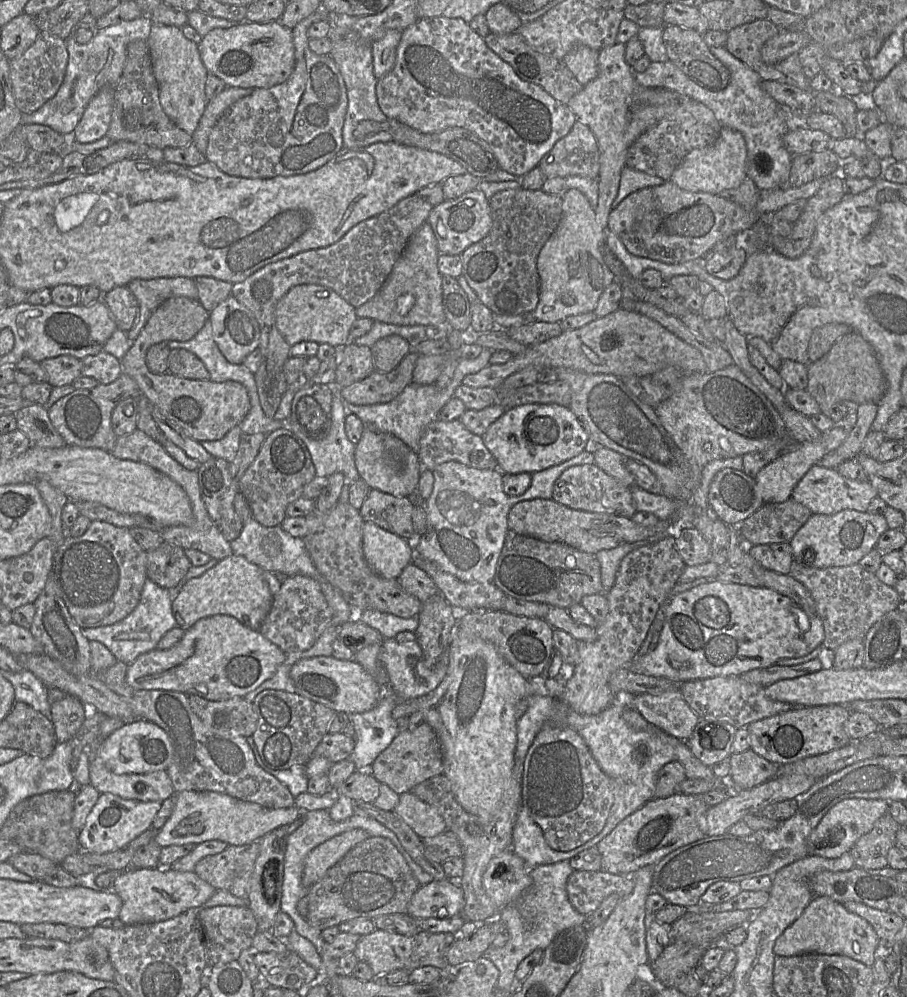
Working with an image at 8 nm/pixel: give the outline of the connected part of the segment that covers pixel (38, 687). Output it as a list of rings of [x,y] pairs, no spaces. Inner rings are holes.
[[[23,669],[20,672],[1,670],[15,690],[15,702],[24,702],[50,719],[51,704],[48,700],[48,688],[33,672]]]

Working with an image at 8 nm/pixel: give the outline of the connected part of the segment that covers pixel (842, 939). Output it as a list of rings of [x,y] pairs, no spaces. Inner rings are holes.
[[[814,896],[802,915],[776,939],[773,952],[780,957],[791,957],[810,953],[843,955],[872,967],[876,958],[879,956],[879,942],[876,931],[864,918],[849,912],[843,904],[830,897]]]

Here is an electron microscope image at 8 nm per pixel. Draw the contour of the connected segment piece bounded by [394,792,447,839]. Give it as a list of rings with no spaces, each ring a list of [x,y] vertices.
[[[413,792],[400,794],[394,812],[421,839],[437,836],[447,829],[437,808],[424,802]]]

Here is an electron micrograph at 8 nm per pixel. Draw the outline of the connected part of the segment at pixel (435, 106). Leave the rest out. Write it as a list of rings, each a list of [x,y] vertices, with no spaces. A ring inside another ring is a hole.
[[[442,15],[420,18],[402,31],[392,70],[376,84],[376,97],[382,112],[420,132],[436,133],[451,127],[470,130],[485,141],[496,156],[499,167],[524,176],[547,154],[577,121],[566,105],[555,100],[542,87],[522,80],[513,68],[494,53],[484,38],[460,18]]]

